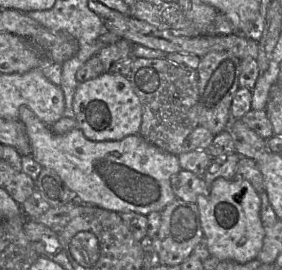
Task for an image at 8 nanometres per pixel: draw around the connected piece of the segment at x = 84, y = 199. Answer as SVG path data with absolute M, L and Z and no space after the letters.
M25 106L19 110L18 120L25 126L32 150L30 156L43 168L54 170L82 204L117 213L133 211L148 215L153 211L163 211L176 198L171 186L171 177L182 169L178 156L151 144L139 134L108 141L90 140L79 128L65 134L55 134Z

